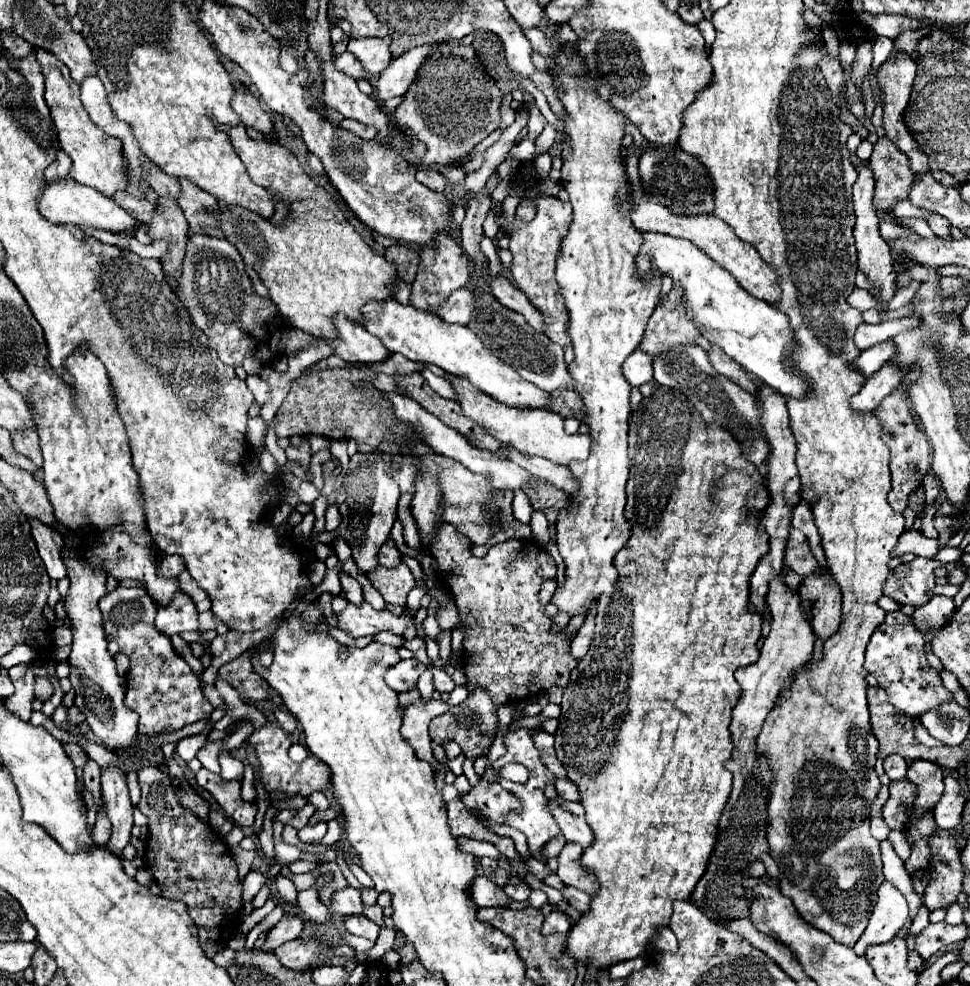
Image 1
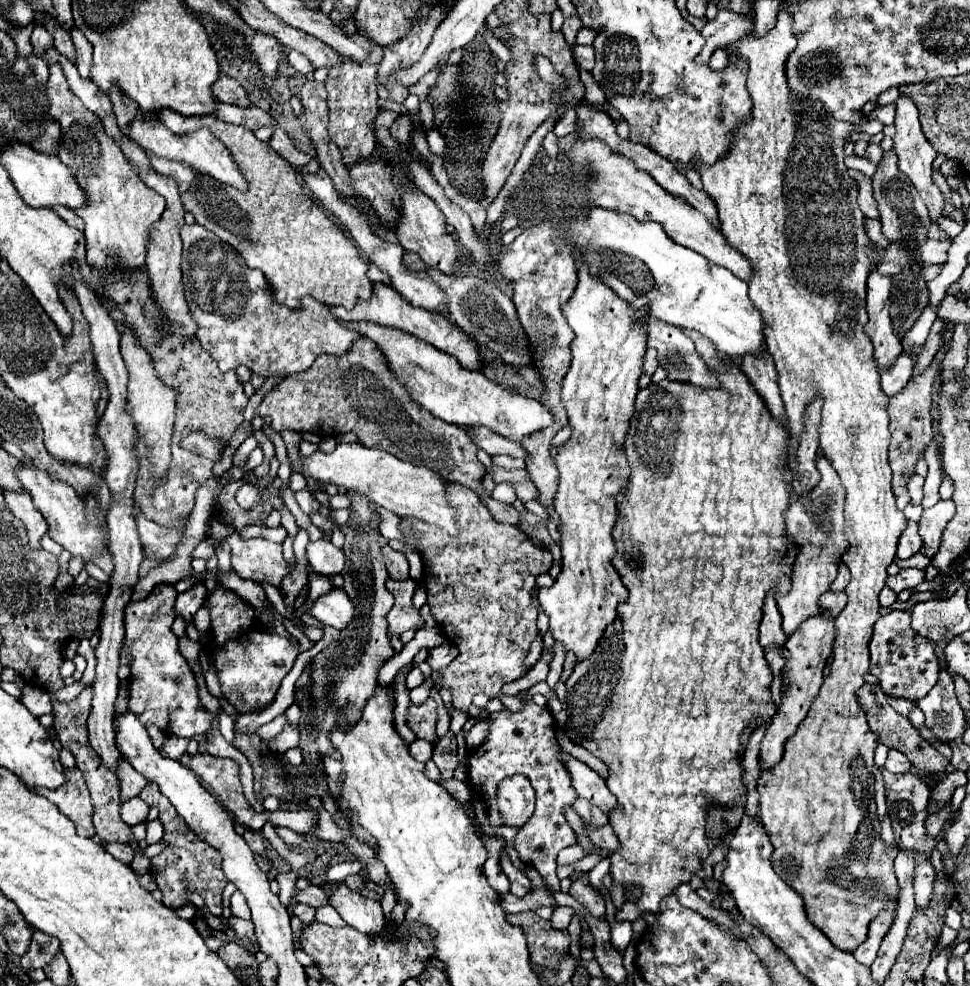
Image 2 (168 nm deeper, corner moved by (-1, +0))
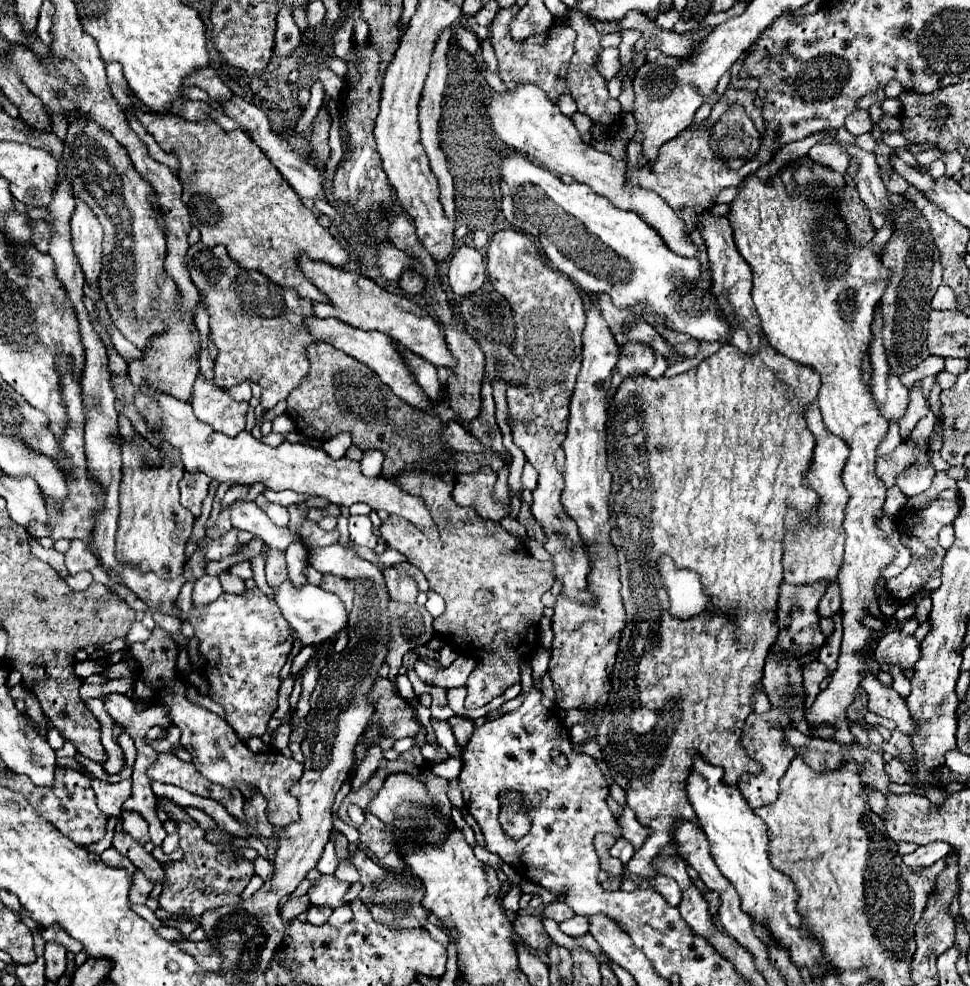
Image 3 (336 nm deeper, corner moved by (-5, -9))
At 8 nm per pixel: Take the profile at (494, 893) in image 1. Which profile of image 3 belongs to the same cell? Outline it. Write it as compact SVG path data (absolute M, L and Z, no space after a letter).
M552 902L542 908L542 918L552 918L554 922L564 922L572 916L574 916L574 912L568 906L564 906L562 902Z

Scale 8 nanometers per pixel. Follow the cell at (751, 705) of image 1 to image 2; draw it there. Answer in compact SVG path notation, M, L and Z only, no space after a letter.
M818 453L818 471L822 473L822 481L820 485L812 491L814 499L824 499L828 505L828 517L818 519L812 517L812 513L808 513L806 505L808 503L800 503L794 501L786 513L786 527L788 527L788 535L792 541L798 543L798 555L792 567L792 587L786 595L776 595L776 603L778 609L782 613L782 629L786 635L792 635L796 631L796 627L806 621L808 617L812 617L812 613L820 613L818 607L818 599L822 593L828 591L830 583L836 579L836 569L838 563L844 555L844 551L848 549L848 541L842 535L842 527L844 527L844 487L840 485L840 477L834 473L830 461L824 457L824 453Z

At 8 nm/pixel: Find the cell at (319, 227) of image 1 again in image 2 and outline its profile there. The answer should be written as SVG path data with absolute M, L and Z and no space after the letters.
M170 109L158 113L160 121L176 135L186 135L206 127L228 147L238 171L248 183L246 191L224 185L214 177L196 173L196 183L182 193L184 209L196 217L196 223L230 243L248 267L260 269L274 289L274 299L290 309L300 307L304 295L312 295L324 305L342 305L348 311L356 299L370 299L372 283L366 277L368 263L360 257L352 239L316 205L310 193L298 183L298 173L268 143L254 137L242 125L218 121L214 115L184 117Z

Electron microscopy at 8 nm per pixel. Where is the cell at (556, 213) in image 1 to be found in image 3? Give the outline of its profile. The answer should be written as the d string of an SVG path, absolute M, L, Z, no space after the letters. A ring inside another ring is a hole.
M498 231L490 239L486 257L490 284L510 302L514 312L516 334L512 352L522 360L522 368L528 374L528 380L522 388L508 386L508 412L514 444L522 448L526 460L538 470L538 484L532 490L532 514L548 538L544 548L552 554L556 578L562 580L562 594L588 604L592 602L592 596L586 592L586 574L590 572L590 562L576 524L560 506L564 478L554 466L554 452L562 446L566 436L568 404L576 374L580 370L580 334L586 320L584 302L574 282L566 274L552 270L536 249L535 240L524 232ZM564 536L572 542L572 548L564 546Z

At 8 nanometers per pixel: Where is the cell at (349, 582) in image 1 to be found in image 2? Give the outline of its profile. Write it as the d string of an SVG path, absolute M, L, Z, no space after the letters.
M310 541L306 545L306 557L310 567L320 575L336 575L344 567L344 551L334 547L330 541Z

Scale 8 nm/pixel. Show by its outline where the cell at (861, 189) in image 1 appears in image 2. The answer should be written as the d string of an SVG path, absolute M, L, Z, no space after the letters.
M872 271L868 277L868 325L866 333L874 345L874 361L878 369L888 369L896 357L902 353L900 339L894 335L888 309L890 309L890 289L892 281L886 275L880 275L878 271Z

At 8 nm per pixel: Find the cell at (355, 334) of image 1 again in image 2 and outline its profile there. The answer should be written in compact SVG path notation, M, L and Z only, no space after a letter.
M198 223L184 225L182 243L184 243L184 255L182 255L184 289L192 317L198 323L196 339L216 359L222 371L234 371L238 365L246 365L252 373L258 373L266 379L288 377L292 373L310 369L316 357L322 353L330 355L346 353L352 341L360 337L356 331L342 327L338 319L328 311L328 307L312 297L304 297L300 309L288 309L286 305L276 303L272 297L272 287L268 285L264 273L246 267L240 253L232 245L220 241L212 231L200 227Z

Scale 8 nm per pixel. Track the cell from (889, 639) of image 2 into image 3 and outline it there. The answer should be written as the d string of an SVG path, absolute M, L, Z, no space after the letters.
M890 630L880 636L874 656L880 666L900 666L908 672L920 660L920 644L902 630Z

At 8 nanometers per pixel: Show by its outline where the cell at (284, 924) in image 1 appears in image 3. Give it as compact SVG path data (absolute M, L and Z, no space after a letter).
M312 906L312 908L308 910L308 922L314 924L314 926L322 926L322 924L326 924L330 912L332 912L332 910L328 910L326 906Z

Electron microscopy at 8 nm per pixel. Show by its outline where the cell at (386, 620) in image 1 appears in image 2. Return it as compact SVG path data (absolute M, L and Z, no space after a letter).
M330 589L308 607L308 613L324 625L344 629L354 617L352 609L352 601L344 593L344 589Z

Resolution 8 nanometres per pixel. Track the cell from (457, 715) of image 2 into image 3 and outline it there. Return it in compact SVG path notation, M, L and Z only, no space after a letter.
M465 686L451 688L447 690L447 702L448 706L455 712L457 716L464 716L466 708L464 706L464 701L466 697Z

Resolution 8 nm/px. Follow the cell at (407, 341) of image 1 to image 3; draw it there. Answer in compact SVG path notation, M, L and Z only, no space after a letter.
M306 256L300 258L300 268L304 270L306 278L312 280L312 284L316 284L316 288L328 296L328 302L314 304L316 318L332 316L354 328L380 330L380 332L388 334L392 340L396 340L398 344L402 344L404 348L408 348L410 352L426 358L434 366L448 366L448 368L456 366L456 358L450 354L450 350L446 346L446 336L444 336L440 324L416 302L388 292L386 288L378 286L370 278L328 266L326 262L314 262Z

